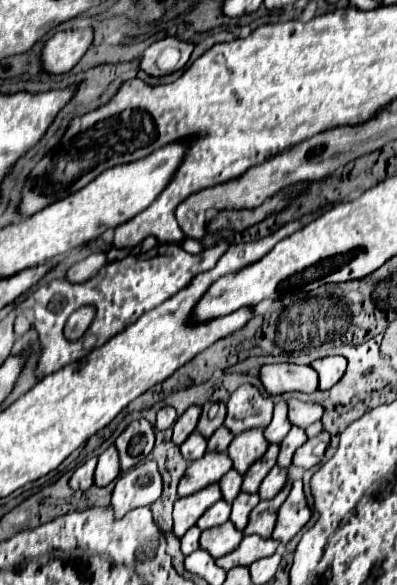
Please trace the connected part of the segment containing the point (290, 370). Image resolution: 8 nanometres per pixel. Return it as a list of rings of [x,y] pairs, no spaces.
[[[294,363],[264,365],[260,369],[260,379],[270,395],[286,391],[312,393],[318,389],[318,375],[308,365],[294,365]]]

